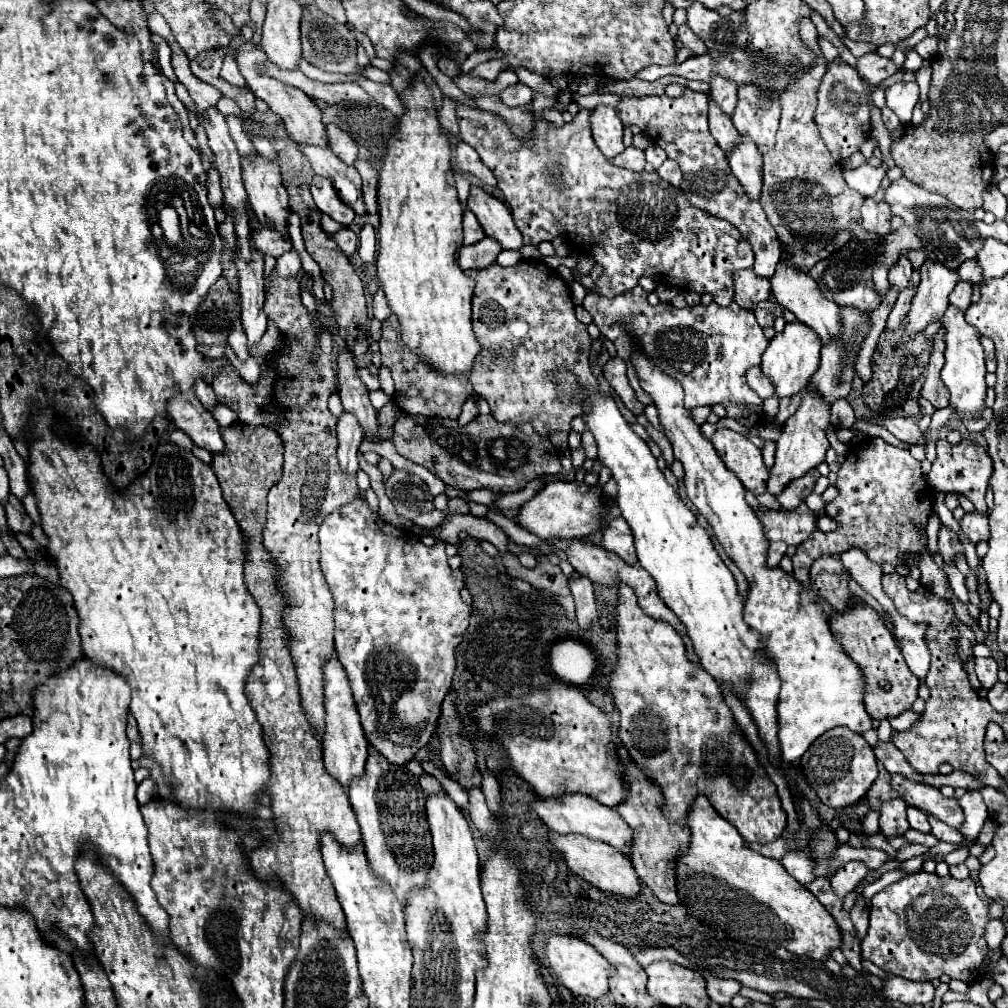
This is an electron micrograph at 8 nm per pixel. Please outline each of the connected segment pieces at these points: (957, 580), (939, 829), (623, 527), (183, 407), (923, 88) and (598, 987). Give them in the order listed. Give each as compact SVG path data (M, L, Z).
M943 565L943 570L948 577L950 587L953 589L955 595L964 603L969 603L968 590L965 585L965 579L962 573L955 565Z
M928 816L928 822L930 822L930 826L932 826L932 832L930 832L930 834L934 834L938 840L950 842L950 844L954 844L954 846L960 846L960 844L964 842L962 834L960 834L956 828L944 824L942 820L938 820L938 818L934 818L934 816Z
M614 518L608 522L602 534L602 544L604 550L610 550L618 554L624 562L634 564L636 562L636 552L634 552L634 542L632 542L632 530L628 530L628 524L624 518Z
M178 392L174 398L170 398L168 412L176 428L188 434L196 446L206 448L212 454L222 452L226 448L220 436L220 424L200 404L194 392Z
M925 61L924 66L922 66L918 71L915 72L916 81L920 88L920 96L917 105L921 106L921 104L928 100L928 93L930 88L930 80L932 66L931 61Z
M550 936L544 944L544 954L550 962L552 974L574 994L574 996L590 996L600 998L608 992L608 978L614 974L614 966L596 952L588 942L574 936Z

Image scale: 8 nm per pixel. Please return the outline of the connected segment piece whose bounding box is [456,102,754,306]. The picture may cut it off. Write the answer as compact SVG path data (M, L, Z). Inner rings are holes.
M456 102L460 138L476 148L482 162L494 172L498 188L502 190L514 222L524 236L524 244L540 244L544 240L552 242L558 236L572 242L602 266L602 274L590 292L606 298L632 290L642 276L648 276L658 284L668 284L682 292L710 294L720 306L732 304L732 274L736 274L736 270L752 268L754 264L754 254L748 242L726 220L714 218L708 212L690 206L682 190L662 180L656 172L630 172L612 164L592 140L588 114L590 110L580 110L574 120L564 126L556 126L548 120L536 120L528 138L520 140L508 122L498 114Z

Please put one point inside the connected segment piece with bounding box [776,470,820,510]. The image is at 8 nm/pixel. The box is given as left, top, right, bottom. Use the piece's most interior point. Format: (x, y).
(797, 490)

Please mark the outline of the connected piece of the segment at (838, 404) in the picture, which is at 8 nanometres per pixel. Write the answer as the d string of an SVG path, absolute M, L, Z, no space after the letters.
M838 399L831 405L830 420L837 429L851 428L857 421L854 410L846 399Z

